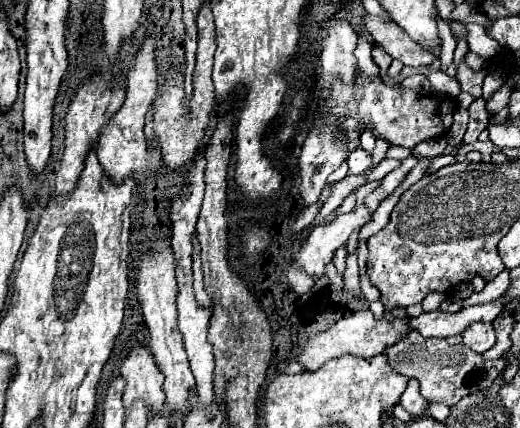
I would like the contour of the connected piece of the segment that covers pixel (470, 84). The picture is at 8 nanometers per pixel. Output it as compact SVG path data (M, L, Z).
M463 61L463 63L459 65L459 69L457 69L457 79L459 79L459 83L461 83L461 89L467 91L467 93L471 93L473 97L481 97L481 85L483 85L485 75L487 75L487 71L479 71L479 73L471 71L471 69L465 65L465 61Z

